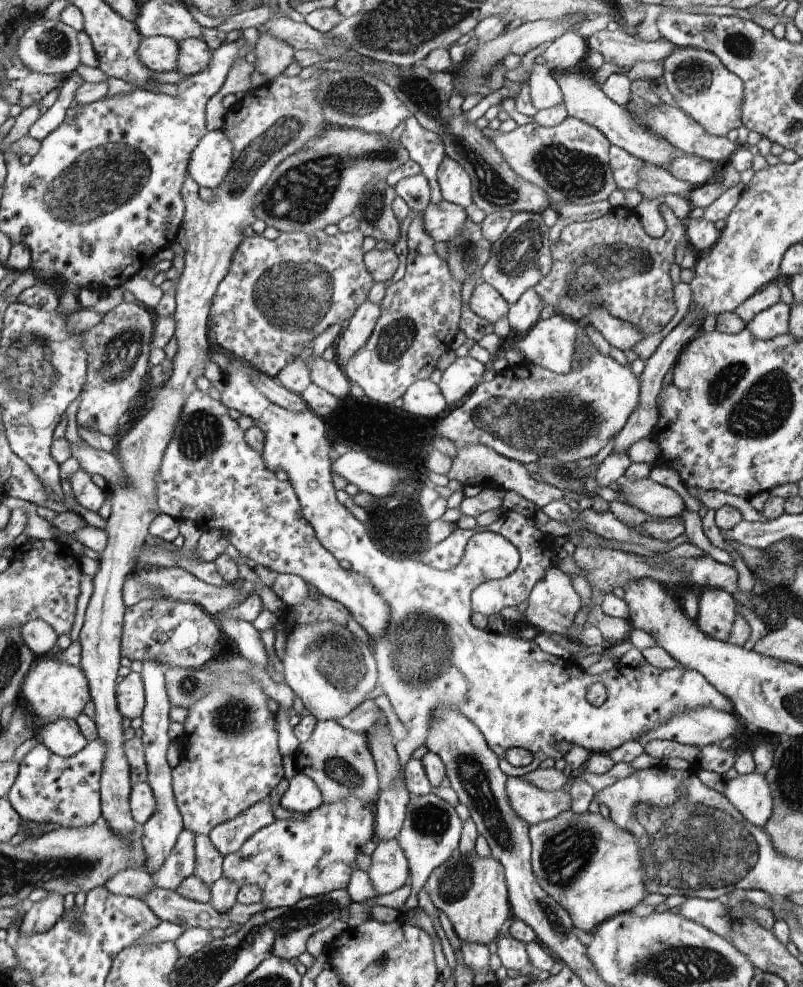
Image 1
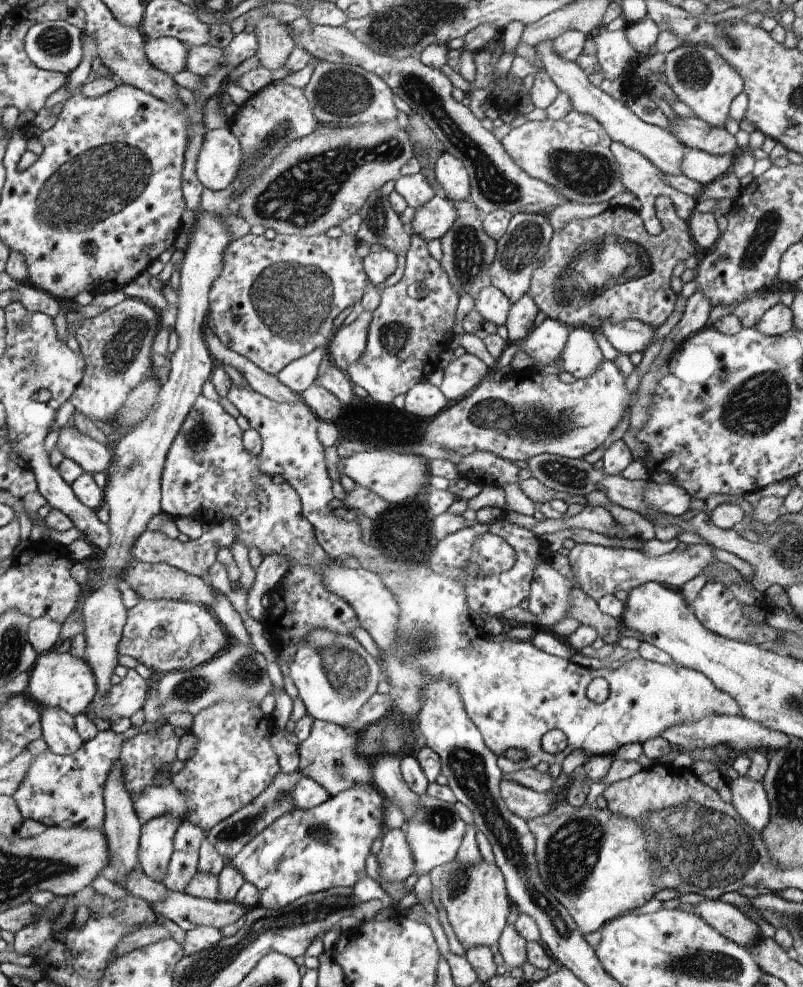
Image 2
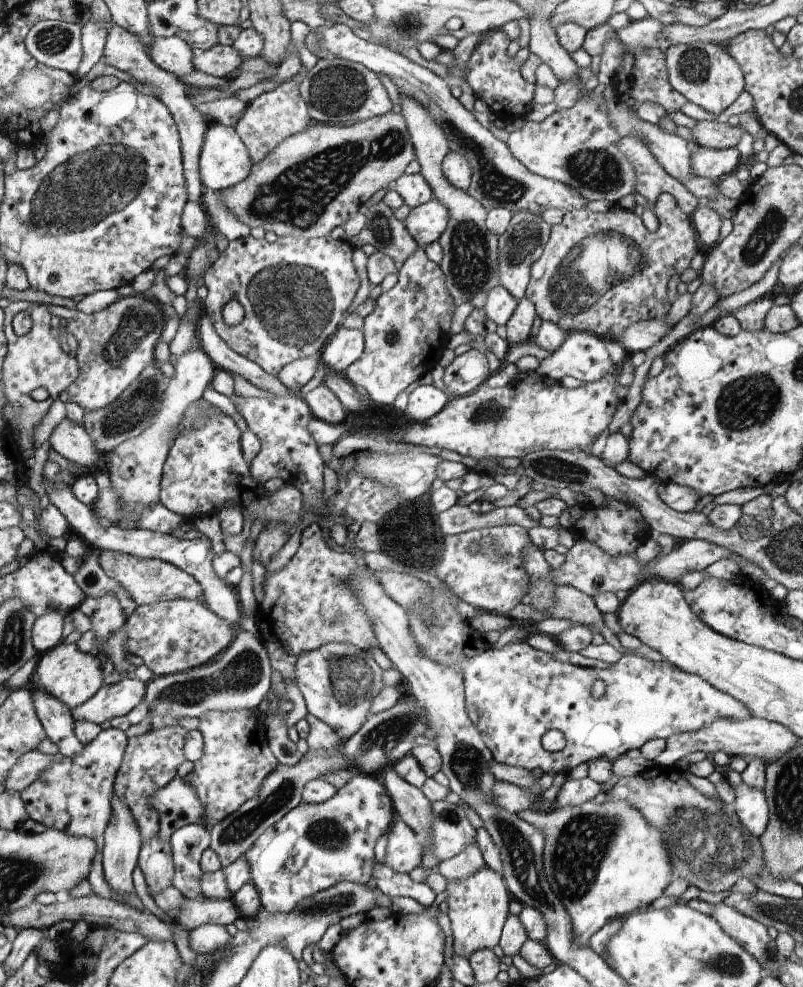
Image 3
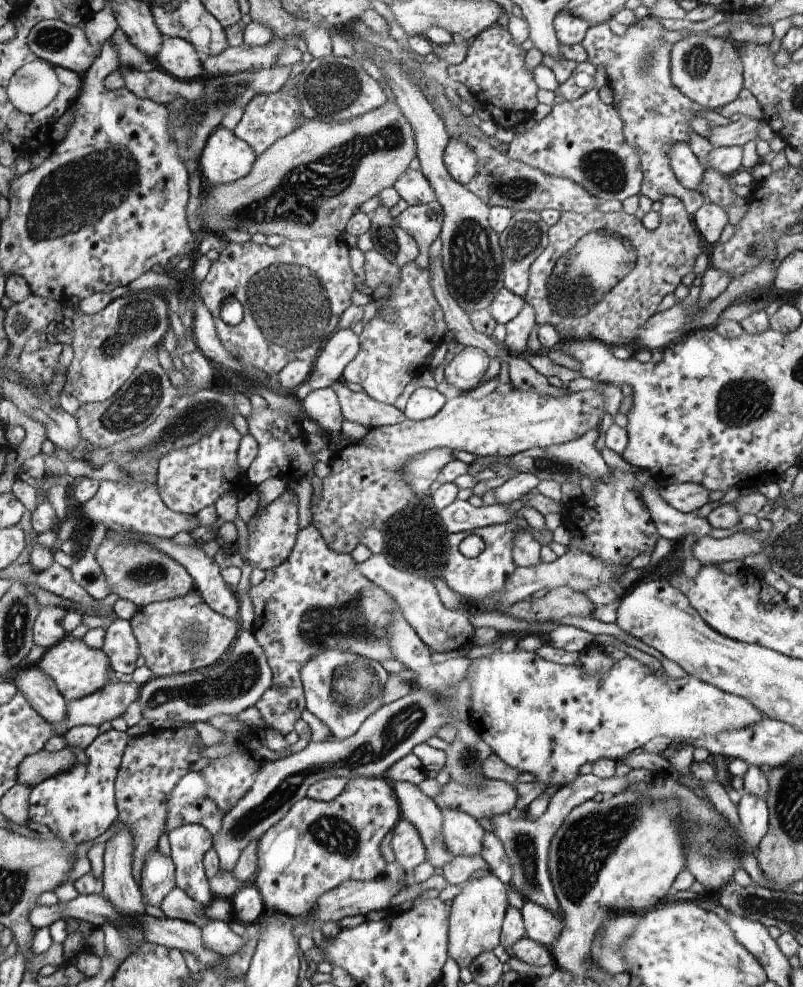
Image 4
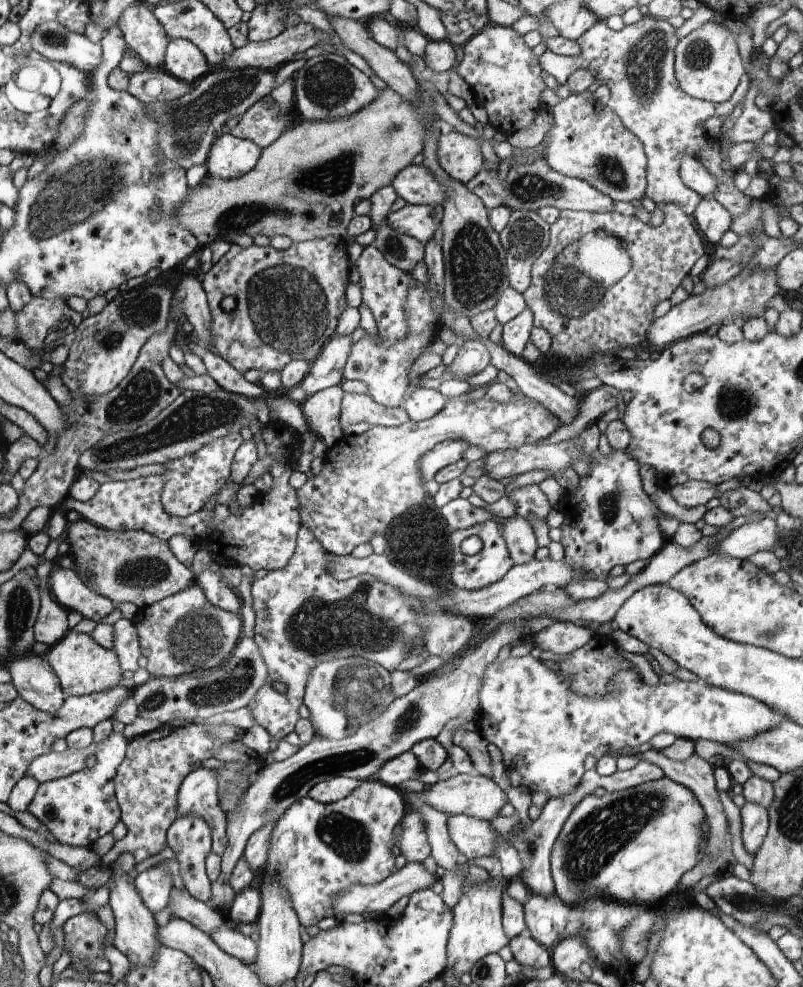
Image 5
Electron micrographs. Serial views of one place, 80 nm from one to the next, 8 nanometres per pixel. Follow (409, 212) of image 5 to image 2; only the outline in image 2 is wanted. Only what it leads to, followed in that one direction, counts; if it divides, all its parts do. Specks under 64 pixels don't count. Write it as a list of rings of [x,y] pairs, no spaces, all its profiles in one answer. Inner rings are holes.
[[[436,194],[430,202],[416,209],[408,229],[427,242],[441,239],[454,224],[457,214],[458,210],[450,199]]]

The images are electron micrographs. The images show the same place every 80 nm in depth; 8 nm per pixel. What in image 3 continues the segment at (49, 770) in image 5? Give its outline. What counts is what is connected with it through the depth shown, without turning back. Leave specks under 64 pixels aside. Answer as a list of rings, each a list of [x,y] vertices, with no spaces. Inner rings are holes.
[[[40,750],[27,752],[22,756],[17,764],[12,768],[12,772],[7,777],[5,790],[14,789],[19,793],[27,789],[56,761],[66,758],[60,752],[49,755],[40,752]]]

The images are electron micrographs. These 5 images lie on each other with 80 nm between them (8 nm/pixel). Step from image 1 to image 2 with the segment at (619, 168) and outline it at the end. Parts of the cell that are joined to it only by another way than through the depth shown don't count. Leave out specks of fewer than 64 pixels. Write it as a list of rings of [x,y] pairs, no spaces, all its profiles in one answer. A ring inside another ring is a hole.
[[[612,142],[610,145],[613,155],[616,157],[618,165],[621,166],[623,172],[622,182],[627,187],[627,190],[633,192],[637,196],[636,212],[641,216],[645,229],[651,235],[660,234],[663,231],[660,219],[655,211],[655,200],[659,196],[668,196],[675,204],[676,212],[685,220],[691,216],[695,210],[698,200],[691,196],[684,195],[676,190],[675,185],[670,185],[667,182],[667,176],[663,173],[652,161],[649,161],[644,155],[641,155],[637,150],[628,148],[625,144]]]

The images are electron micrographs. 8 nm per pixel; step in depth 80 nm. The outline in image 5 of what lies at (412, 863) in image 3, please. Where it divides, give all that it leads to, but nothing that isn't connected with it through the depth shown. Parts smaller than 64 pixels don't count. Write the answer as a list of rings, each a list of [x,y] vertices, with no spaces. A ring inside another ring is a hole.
[[[409,812],[408,816],[404,818],[400,833],[400,844],[397,846],[408,864],[412,864],[412,862],[422,863],[429,857],[430,844],[428,844],[426,830],[420,822],[418,812]]]

